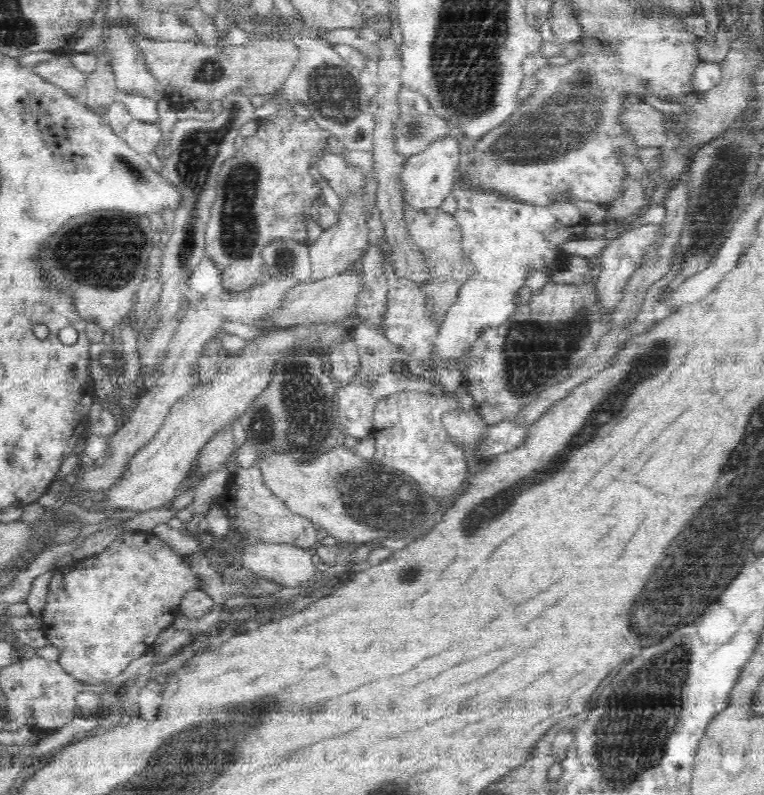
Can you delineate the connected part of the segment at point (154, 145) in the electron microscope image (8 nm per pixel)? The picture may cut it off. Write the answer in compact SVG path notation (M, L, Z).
M133 120L122 131L128 144L138 152L146 154L160 153L162 133L158 124L143 124Z

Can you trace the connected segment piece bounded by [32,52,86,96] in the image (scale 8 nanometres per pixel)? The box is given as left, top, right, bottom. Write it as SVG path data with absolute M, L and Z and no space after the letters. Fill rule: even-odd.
M62 52L57 58L36 63L32 67L36 74L47 81L58 84L72 96L77 96L78 90L84 86L86 75L70 63L70 52Z

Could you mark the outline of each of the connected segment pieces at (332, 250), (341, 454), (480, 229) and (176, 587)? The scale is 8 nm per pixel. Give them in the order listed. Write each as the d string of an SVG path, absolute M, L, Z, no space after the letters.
M372 168L370 172L366 172L365 181L359 189L341 198L340 206L336 210L336 222L324 229L310 246L306 245L308 258L310 258L310 270L312 270L311 276L314 276L314 280L310 280L310 282L330 278L330 276L334 277L356 267L365 251L370 248L372 244L370 222L372 216L375 216L377 212L378 186L380 186L378 173Z
M342 446L330 449L322 457L310 462L298 462L288 457L268 457L256 461L263 472L266 485L273 492L286 501L292 511L313 521L317 527L324 529L330 536L344 542L356 544L370 544L380 542L385 538L404 538L407 543L430 534L434 526L438 526L443 517L442 506L430 498L430 494L420 488L418 482L412 480L401 470L384 467L374 460L362 460L352 451Z
M453 188L453 196L458 201L458 209L454 212L450 220L455 227L462 228L461 239L462 248L474 266L474 273L466 280L466 284L457 292L456 300L447 306L445 315L441 322L439 342L437 345L438 355L442 357L458 359L462 354L466 354L469 346L472 345L478 336L478 331L486 327L498 327L506 322L518 310L518 292L522 286L526 286L530 274L546 274L551 276L568 269L572 254L564 250L562 246L566 242L586 239L586 228L588 219L582 214L582 210L574 204L540 207L522 204L512 204L512 202L498 199L488 194L469 192L469 190Z
M130 529L120 531L102 552L78 559L56 572L52 584L50 584L50 593L46 597L45 607L40 616L40 629L46 635L46 638L48 638L49 644L60 648L62 651L61 658L57 660L60 666L66 672L69 672L70 675L78 678L82 684L98 685L118 677L133 660L147 654L154 646L154 640L156 640L158 633L173 624L175 615L178 613L181 600L185 597L185 594L193 593L194 590L204 591L204 579L198 573L198 569L194 565L190 565L190 561L188 561L189 556L178 554L166 540L162 540L162 538L153 535L150 530L139 531Z

